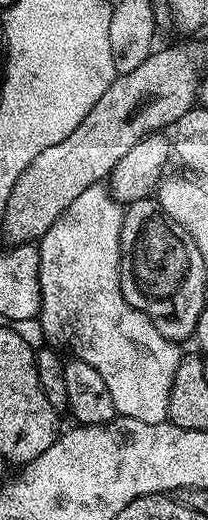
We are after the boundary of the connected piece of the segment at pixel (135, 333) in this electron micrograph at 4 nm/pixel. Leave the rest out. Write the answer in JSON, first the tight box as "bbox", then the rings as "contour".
{"bbox":[36,183,184,423],"contour":[[[99,183],[88,187],[88,191],[84,191],[84,195],[76,195],[76,199],[64,210],[60,215],[60,219],[56,219],[56,223],[52,223],[52,227],[48,227],[48,231],[37,242],[38,259],[40,261],[40,271],[38,272],[40,305],[36,320],[42,325],[43,338],[51,346],[61,347],[63,350],[65,350],[64,348],[71,349],[74,352],[73,356],[77,360],[88,363],[88,367],[92,367],[101,375],[106,384],[108,395],[112,395],[115,414],[140,419],[140,423],[160,423],[167,420],[166,411],[172,379],[176,375],[176,367],[182,362],[184,353],[183,350],[178,350],[181,348],[175,342],[170,341],[164,335],[160,335],[160,331],[156,331],[156,327],[152,322],[143,313],[136,311],[136,307],[132,307],[128,303],[128,299],[124,299],[124,295],[120,291],[120,259],[122,258],[120,255],[120,231],[122,230],[123,212],[123,206],[115,199],[109,188],[105,184]]]}

